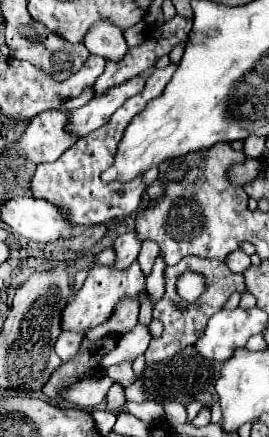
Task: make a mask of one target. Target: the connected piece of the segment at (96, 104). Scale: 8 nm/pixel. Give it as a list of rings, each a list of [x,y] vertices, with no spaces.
[[[133,77],[133,81],[125,81],[125,85],[117,85],[117,89],[109,89],[109,93],[95,93],[95,97],[81,109],[71,111],[69,131],[83,137],[109,121],[109,117],[133,95],[137,95],[145,85],[143,77]]]

